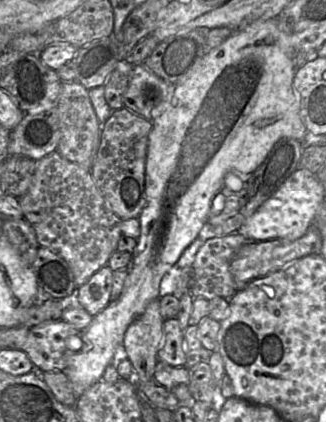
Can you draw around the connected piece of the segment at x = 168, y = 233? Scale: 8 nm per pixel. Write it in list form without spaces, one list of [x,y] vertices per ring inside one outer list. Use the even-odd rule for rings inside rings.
[[[278,18],[255,21],[234,30],[223,43],[210,49],[186,78],[170,88],[165,100],[153,109],[145,170],[146,202],[138,217],[141,233],[128,276],[120,297],[93,316],[90,325],[81,330],[83,348],[71,355],[62,371],[77,398],[101,380],[106,367],[117,360],[127,328],[144,313],[151,301],[160,298],[160,283],[164,275],[200,232],[208,227],[211,202],[224,186],[225,175],[230,171],[250,172],[252,175],[282,138],[304,141],[307,129],[301,119],[299,97],[293,87],[297,70],[293,62],[294,52],[288,36],[278,26]]]

